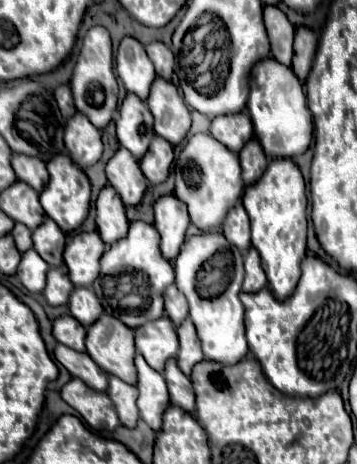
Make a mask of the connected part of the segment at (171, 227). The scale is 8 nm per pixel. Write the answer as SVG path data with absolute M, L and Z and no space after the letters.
M162 197L154 205L154 215L156 215L156 229L162 237L160 249L162 255L172 261L180 253L184 239L186 239L186 229L190 225L190 217L186 213L186 207L174 197Z

